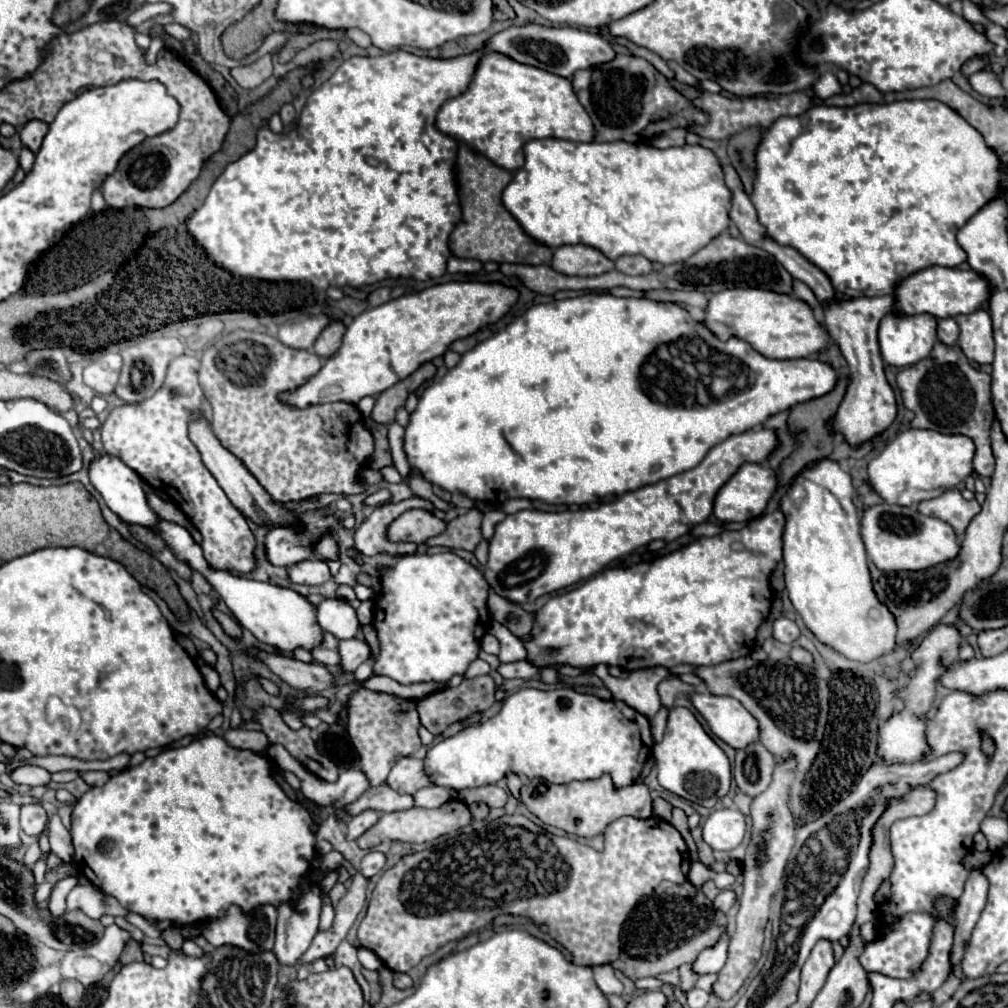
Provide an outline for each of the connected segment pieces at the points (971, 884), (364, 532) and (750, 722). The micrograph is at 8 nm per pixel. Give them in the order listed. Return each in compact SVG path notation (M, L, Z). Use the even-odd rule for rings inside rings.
M971 870L971 876L965 884L965 892L963 896L959 898L959 904L957 904L957 910L955 910L955 942L953 942L953 948L951 948L951 972L953 968L963 960L963 952L965 952L965 944L971 936L971 930L973 926L977 924L983 908L985 908L985 902L987 902L987 878L983 876L981 870Z
M409 498L399 504L383 504L377 506L369 518L363 520L359 528L353 530L353 540L355 548L365 554L365 556L375 556L375 554L389 554L389 556L405 556L417 552L417 544L403 544L403 542L389 542L387 540L387 526L401 516L405 510L411 508L431 508L427 500L421 498Z
M693 692L691 704L707 720L711 732L727 742L731 748L745 748L759 740L757 720L743 708L739 700L729 696L715 696L711 692Z

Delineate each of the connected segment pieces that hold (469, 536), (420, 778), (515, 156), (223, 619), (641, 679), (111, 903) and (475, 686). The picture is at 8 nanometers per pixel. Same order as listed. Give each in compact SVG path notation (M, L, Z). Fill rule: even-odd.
M471 508L467 514L447 522L447 528L441 536L429 538L429 546L445 546L445 548L463 548L473 550L481 540L481 520L483 512L479 508Z
M399 758L387 776L387 786L401 794L415 794L419 788L431 786L431 780L423 770L423 760Z
M485 52L481 60L477 62L473 80L469 88L459 94L457 98L447 100L439 112L437 112L437 130L445 136L451 136L455 140L461 140L469 144L477 154L483 154L493 164L515 172L523 166L523 144L535 138L563 138L573 142L591 142L593 140L593 124L585 112L585 108L579 104L573 86L567 78L561 78L557 74L551 74L541 68L533 68L521 62L515 62L513 58L499 54L499 52Z
M213 610L213 614L215 614L215 618L219 620L219 624L223 626L223 630L225 630L229 636L241 636L241 628L239 628L239 624L237 624L233 618L229 618L227 614L217 612L217 610Z
M597 666L595 674L605 682L605 686L609 688L615 700L623 700L625 704L629 704L633 710L641 712L649 720L661 708L659 696L657 696L657 684L661 680L675 678L675 674L671 674L671 670L663 666L631 672L627 678L611 676L605 666Z
M77 884L67 896L67 908L69 910L77 908L93 920L99 920L105 914L127 916L127 910L117 902L115 896L109 896L101 890L97 890L95 886L91 886L91 884L85 884L85 886Z
M477 676L471 680L463 680L457 688L447 688L447 690L437 690L429 696L425 696L423 700L417 702L417 710L419 710L419 718L421 724L435 736L439 736L447 726L463 720L465 716L473 714L473 712L481 712L487 710L489 706L495 704L495 682L491 676Z

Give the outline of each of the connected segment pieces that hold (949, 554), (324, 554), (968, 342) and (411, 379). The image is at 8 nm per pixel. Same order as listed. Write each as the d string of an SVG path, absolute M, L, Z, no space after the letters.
M875 504L863 510L861 538L867 556L883 572L889 570L921 570L939 562L953 560L959 552L957 536L949 524L933 516L923 516L917 508L903 508L891 504Z
M329 532L329 536L321 536L321 540L317 540L317 544L313 544L313 552L315 552L315 556L326 562L337 560L339 548L337 548L337 540L335 540L333 532Z
M977 310L973 314L959 314L955 322L961 328L959 346L965 356L977 364L991 364L995 344L989 312Z
M431 362L421 364L421 368L417 368L411 376L407 376L405 380L397 382L395 386L387 388L385 392L381 392L375 398L375 406L371 412L371 418L379 424L389 424L395 420L395 410L399 406L405 404L405 398L409 392L415 392L423 382L431 380L435 376L435 366Z

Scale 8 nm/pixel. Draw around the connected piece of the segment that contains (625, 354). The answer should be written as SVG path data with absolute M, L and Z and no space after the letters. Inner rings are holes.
M611 294L577 296L567 300L553 300L549 304L531 306L525 314L515 318L505 330L479 342L465 352L457 366L453 366L441 380L431 382L419 396L417 408L409 414L409 424L403 434L403 452L409 468L423 480L451 492L463 494L471 500L501 504L507 498L529 498L545 504L595 504L617 498L629 490L645 484L655 484L689 468L695 468L705 454L721 440L751 430L763 424L769 416L779 414L795 404L821 398L837 384L837 372L817 358L771 360L755 352L747 342L731 338L721 342L701 322L693 320L687 310L671 302L653 302L645 298L615 298Z

